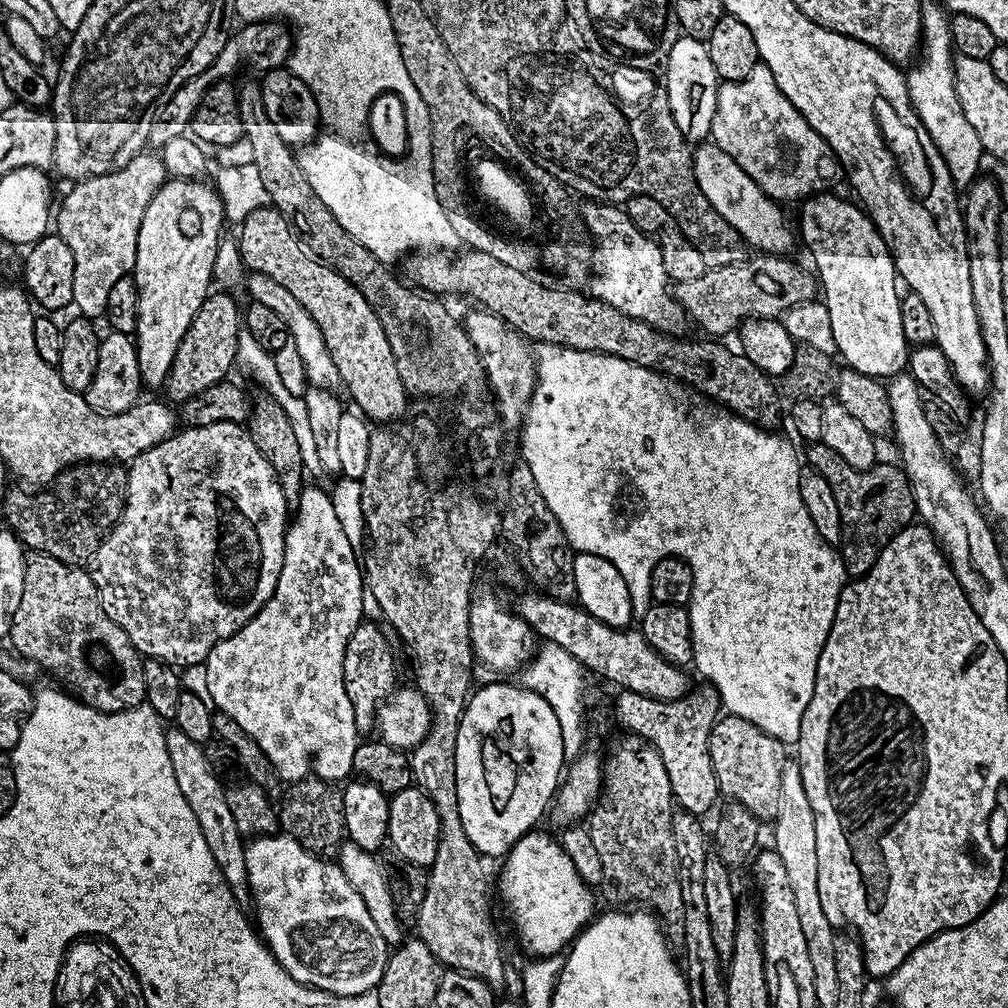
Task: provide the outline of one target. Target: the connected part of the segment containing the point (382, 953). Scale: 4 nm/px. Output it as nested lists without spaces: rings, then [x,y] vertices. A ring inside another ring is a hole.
[[[283,834],[257,836],[245,847],[246,874],[251,907],[256,907],[255,923],[272,955],[294,979],[311,988],[321,988],[339,996],[371,992],[380,983],[390,955],[390,945],[378,934],[366,902],[350,886],[340,865],[306,851],[294,838]]]

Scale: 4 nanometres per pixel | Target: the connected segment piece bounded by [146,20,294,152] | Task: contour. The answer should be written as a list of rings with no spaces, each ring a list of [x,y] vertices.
[[[262,20],[259,22],[248,22],[229,35],[226,46],[214,58],[212,65],[202,74],[190,78],[190,82],[184,84],[175,92],[166,102],[165,106],[160,108],[160,112],[155,116],[154,123],[150,124],[150,130],[147,131],[146,146],[154,152],[161,149],[174,138],[185,135],[191,127],[191,121],[196,114],[197,109],[204,98],[206,92],[212,88],[217,80],[232,78],[239,68],[253,68],[257,74],[263,74],[274,70],[275,68],[285,67],[289,63],[290,53],[294,47],[294,36],[287,23],[280,20]]]

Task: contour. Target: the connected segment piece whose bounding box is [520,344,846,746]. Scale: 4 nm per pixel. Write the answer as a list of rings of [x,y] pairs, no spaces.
[[[557,344],[539,345],[535,357],[536,388],[523,413],[520,452],[524,455],[521,456],[523,463],[528,464],[530,474],[534,474],[534,482],[538,482],[538,490],[546,506],[550,506],[554,518],[558,518],[564,537],[576,552],[598,554],[598,558],[606,558],[606,562],[614,562],[614,566],[618,566],[618,574],[622,574],[630,590],[632,615],[636,618],[644,616],[648,609],[650,574],[654,566],[658,566],[658,562],[667,556],[685,560],[694,574],[694,594],[692,601],[686,605],[694,633],[694,668],[715,688],[727,715],[746,718],[785,746],[795,745],[800,739],[802,714],[806,714],[806,706],[810,706],[810,698],[814,694],[818,658],[822,654],[822,646],[826,646],[826,638],[838,610],[838,598],[846,583],[846,569],[841,553],[820,539],[818,530],[814,530],[814,522],[810,522],[810,514],[806,514],[806,506],[802,506],[802,494],[798,494],[802,460],[796,457],[791,442],[776,436],[780,434],[775,431],[759,428],[727,411],[716,413],[708,408],[692,409],[692,400],[684,396],[685,389],[679,383],[669,382],[653,369],[626,362],[626,358],[607,356],[601,352],[579,352]]]

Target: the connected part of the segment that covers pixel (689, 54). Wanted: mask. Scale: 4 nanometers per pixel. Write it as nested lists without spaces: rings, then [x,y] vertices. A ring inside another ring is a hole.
[[[681,35],[670,50],[666,61],[667,68],[668,77],[665,78],[663,87],[668,94],[670,114],[674,114],[674,122],[678,122],[678,130],[689,142],[707,141],[716,117],[718,87],[718,77],[714,62],[710,62],[707,43],[695,40],[692,36]]]

